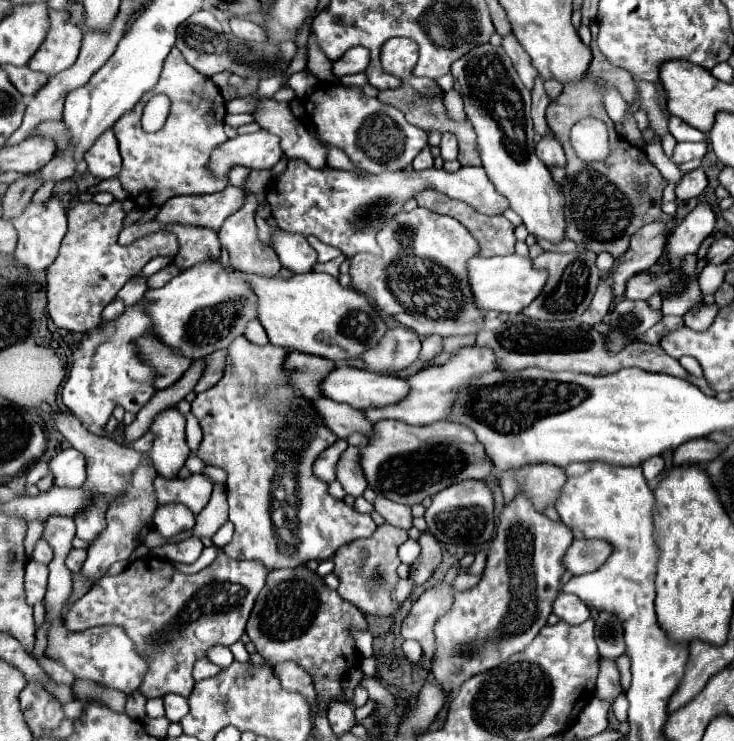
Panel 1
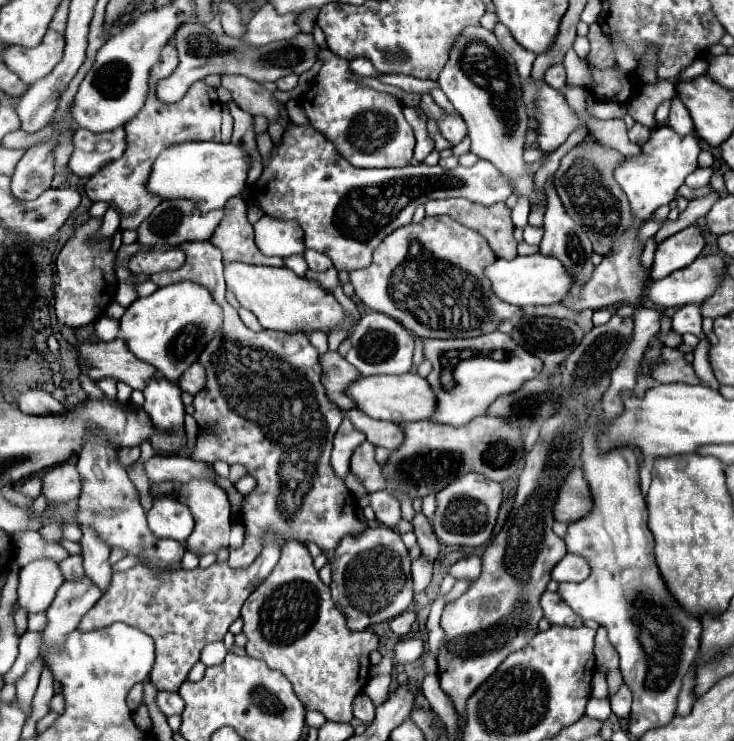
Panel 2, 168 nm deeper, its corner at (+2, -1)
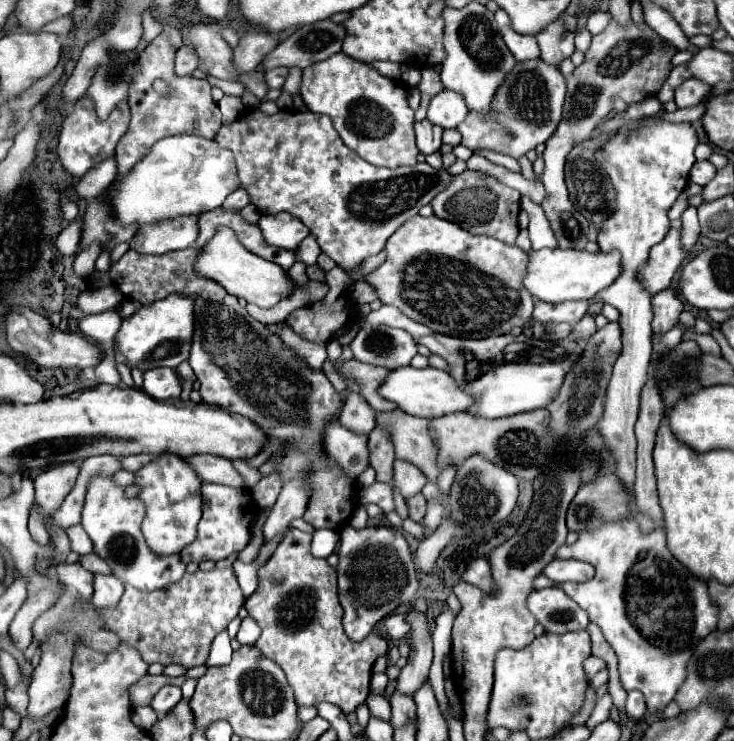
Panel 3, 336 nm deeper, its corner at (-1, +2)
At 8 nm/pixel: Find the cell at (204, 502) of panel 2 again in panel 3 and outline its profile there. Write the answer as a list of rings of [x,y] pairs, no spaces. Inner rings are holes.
[[[202,484],[202,500],[204,500],[204,506],[202,506],[202,520],[198,524],[198,536],[190,546],[186,546],[180,552],[186,564],[202,562],[202,560],[218,562],[222,558],[228,558],[232,552],[240,552],[248,544],[250,520],[242,520],[244,512],[250,506],[246,490],[236,490],[220,484]]]

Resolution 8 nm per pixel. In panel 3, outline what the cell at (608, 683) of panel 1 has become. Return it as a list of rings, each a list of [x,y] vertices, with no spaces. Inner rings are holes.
[[[630,690],[628,692],[628,700],[626,700],[626,712],[630,718],[638,720],[644,716],[646,706],[644,706],[644,696],[638,690]]]

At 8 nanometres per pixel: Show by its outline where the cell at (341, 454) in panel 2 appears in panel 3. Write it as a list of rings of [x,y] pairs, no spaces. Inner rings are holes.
[[[348,394],[338,422],[354,434],[368,434],[376,426],[376,412],[358,394]]]

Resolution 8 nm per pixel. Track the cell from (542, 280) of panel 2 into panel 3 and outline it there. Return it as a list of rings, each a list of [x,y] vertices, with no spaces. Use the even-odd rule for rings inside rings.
[[[542,248],[528,254],[526,274],[522,286],[542,302],[566,302],[566,300],[590,300],[596,292],[610,286],[620,274],[620,254],[590,254],[586,250],[560,250]]]

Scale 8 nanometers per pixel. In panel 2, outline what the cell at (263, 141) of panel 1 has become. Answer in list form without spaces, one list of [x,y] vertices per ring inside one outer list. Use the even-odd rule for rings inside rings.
[[[185,141],[171,145],[157,157],[147,181],[147,189],[163,201],[191,199],[199,213],[207,213],[211,209],[221,209],[227,199],[243,191],[243,185],[247,181],[247,169],[247,153],[233,143]]]

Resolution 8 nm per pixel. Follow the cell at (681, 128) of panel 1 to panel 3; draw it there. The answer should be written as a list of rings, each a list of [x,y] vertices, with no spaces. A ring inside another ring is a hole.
[[[690,78],[676,88],[674,102],[678,108],[692,108],[704,100],[708,90],[710,90],[710,86],[706,82],[700,82],[698,78]]]

